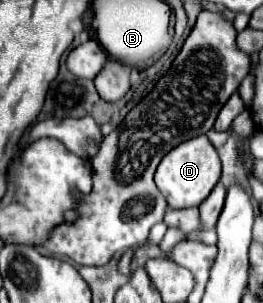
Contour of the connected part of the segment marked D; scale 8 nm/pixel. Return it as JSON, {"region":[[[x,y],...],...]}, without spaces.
{"region":[[[201,135],[197,139],[183,141],[161,159],[155,173],[155,185],[171,209],[187,209],[187,207],[199,207],[213,191],[219,177],[221,177],[219,155],[215,147],[209,143],[209,139]]]}

